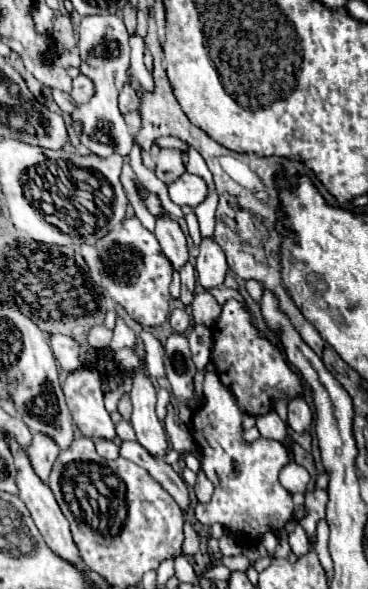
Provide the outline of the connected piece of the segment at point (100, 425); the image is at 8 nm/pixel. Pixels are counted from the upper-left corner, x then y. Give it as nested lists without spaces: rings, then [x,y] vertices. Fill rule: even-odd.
[[[92,368],[68,374],[64,380],[64,396],[74,424],[86,438],[114,438],[116,430],[104,408],[102,376]]]

